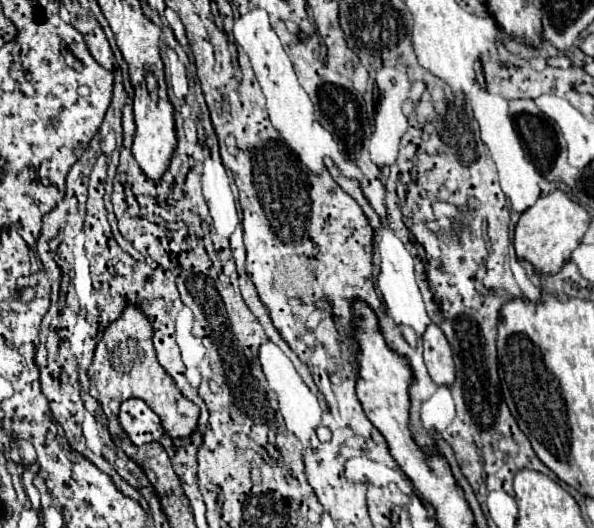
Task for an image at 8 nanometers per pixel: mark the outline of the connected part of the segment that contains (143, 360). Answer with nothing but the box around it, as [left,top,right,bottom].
[88,306,200,438]

